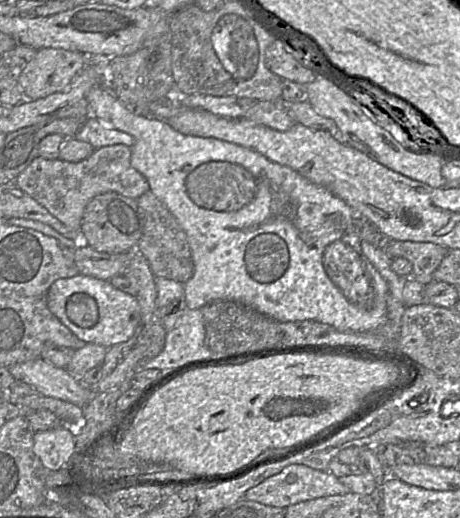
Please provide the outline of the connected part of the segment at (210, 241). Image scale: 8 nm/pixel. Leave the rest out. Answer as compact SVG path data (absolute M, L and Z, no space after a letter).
M95 86L86 97L90 115L107 126L128 133L135 139L131 147L131 165L148 181L150 191L176 218L190 244L194 274L184 286L184 300L190 310L199 309L215 300L233 300L245 303L274 320L296 322L314 320L328 324L339 331L365 332L386 321L388 285L377 269L363 254L360 238L352 222L352 208L325 187L319 186L288 166L269 160L259 152L217 138L185 135L174 130L166 121L138 113L122 104L106 87Z

